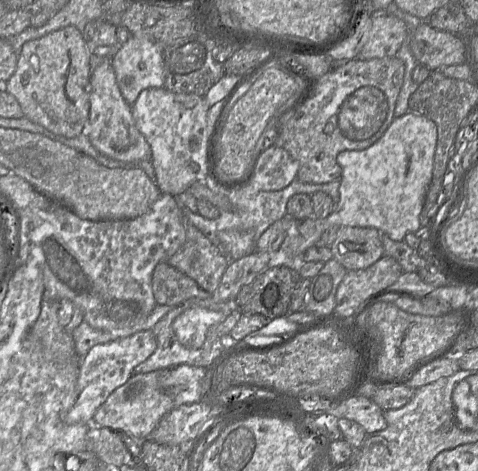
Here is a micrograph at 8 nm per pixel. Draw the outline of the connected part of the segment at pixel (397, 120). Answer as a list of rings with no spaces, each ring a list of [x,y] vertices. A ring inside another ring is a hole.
[[[410,113],[395,117],[384,134],[365,150],[346,150],[337,155],[337,163],[342,168],[339,194],[340,200],[333,212],[325,219],[317,219],[310,236],[289,233],[280,246],[281,259],[293,265],[303,264],[302,254],[315,246],[322,233],[332,226],[373,227],[386,233],[392,240],[403,241],[407,233],[415,233],[421,227],[420,214],[432,180],[434,154],[437,144],[437,126],[426,116]]]

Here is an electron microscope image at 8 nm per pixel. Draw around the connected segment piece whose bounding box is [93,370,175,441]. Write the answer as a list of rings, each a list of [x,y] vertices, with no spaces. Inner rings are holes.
[[[156,370],[132,374],[128,381],[116,388],[97,409],[93,424],[126,433],[138,441],[149,438],[161,418],[175,407],[172,398],[159,389],[159,378],[163,372]]]

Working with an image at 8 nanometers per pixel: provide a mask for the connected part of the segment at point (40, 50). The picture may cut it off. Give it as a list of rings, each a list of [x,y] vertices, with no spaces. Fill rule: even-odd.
[[[66,26],[25,42],[15,72],[2,87],[17,99],[24,117],[54,134],[74,138],[86,130],[90,75],[88,49],[82,33],[75,26]]]

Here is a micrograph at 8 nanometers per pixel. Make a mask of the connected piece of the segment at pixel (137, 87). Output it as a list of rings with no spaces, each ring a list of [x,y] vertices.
[[[130,36],[112,58],[117,85],[129,105],[142,90],[164,86],[164,48],[146,38]]]

